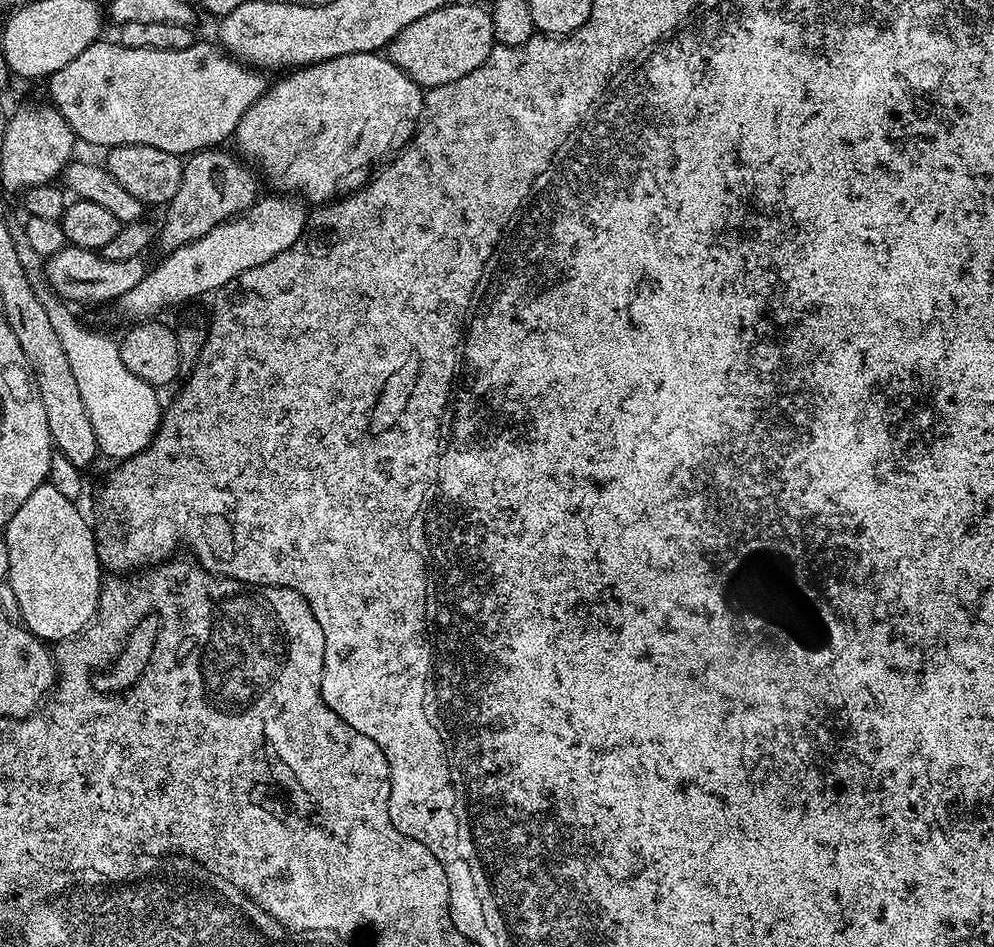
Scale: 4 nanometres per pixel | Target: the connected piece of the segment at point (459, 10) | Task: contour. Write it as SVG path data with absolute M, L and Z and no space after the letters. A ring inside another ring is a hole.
M445 2L438 10L426 14L426 18L418 18L418 22L410 22L410 26L406 26L406 30L397 34L388 45L386 55L394 62L394 66L398 66L414 83L427 90L450 82L458 82L458 78L466 78L470 70L478 70L478 66L486 62L495 44L492 13L487 7L479 8L476 4Z

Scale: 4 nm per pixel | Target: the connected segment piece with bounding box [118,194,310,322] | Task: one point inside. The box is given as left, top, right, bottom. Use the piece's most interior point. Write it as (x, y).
(209, 264)

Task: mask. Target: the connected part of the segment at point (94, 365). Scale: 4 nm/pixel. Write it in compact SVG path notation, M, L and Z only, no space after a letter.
M56 302L49 307L48 313L58 338L62 338L62 350L66 350L66 359L70 361L74 379L78 382L86 414L90 414L97 449L103 455L105 452L112 462L128 460L134 454L145 452L160 428L162 403L156 397L157 389L142 382L138 374L133 374L122 363L120 345L115 339L83 328L71 310L67 303Z

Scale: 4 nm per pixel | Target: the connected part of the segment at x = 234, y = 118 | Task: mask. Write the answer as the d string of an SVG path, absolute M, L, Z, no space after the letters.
M101 38L86 46L74 62L66 62L62 70L47 77L47 99L52 107L59 110L62 118L66 118L77 141L97 144L101 150L127 144L158 146L158 150L184 158L206 148L215 148L235 133L238 122L242 122L242 114L246 114L246 110L262 98L270 84L264 81L263 71L212 44L197 42L186 46L186 50L158 50L131 48L119 42L111 44L107 38Z

